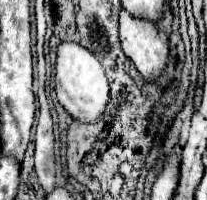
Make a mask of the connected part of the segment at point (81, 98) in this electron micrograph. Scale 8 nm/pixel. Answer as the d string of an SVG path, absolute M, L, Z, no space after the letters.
M61 41L57 47L55 63L55 93L59 103L71 117L85 123L97 121L103 115L109 101L109 85L99 59L79 43Z

